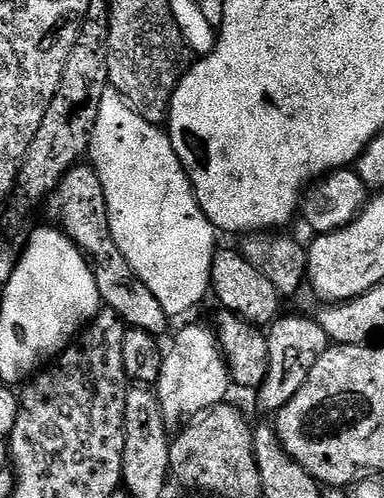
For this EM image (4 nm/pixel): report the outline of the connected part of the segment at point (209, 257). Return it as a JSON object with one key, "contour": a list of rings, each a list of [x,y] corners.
{"contour":[[[107,89],[101,97],[100,108],[97,109],[96,127],[93,129],[89,150],[89,158],[90,157],[90,166],[95,168],[97,177],[101,181],[101,189],[105,189],[105,205],[109,205],[109,221],[111,222],[113,241],[117,241],[117,249],[121,249],[121,253],[125,253],[125,261],[129,261],[129,265],[133,265],[133,273],[137,273],[137,277],[141,277],[141,281],[145,281],[145,285],[149,285],[153,297],[157,297],[157,301],[161,301],[161,309],[165,309],[165,313],[168,317],[183,315],[186,311],[193,310],[206,295],[209,295],[211,266],[215,260],[215,252],[217,250],[217,244],[215,244],[217,228],[205,217],[205,213],[201,209],[201,205],[195,196],[195,190],[191,187],[189,177],[183,171],[181,161],[173,149],[171,136],[167,134],[162,126],[145,121],[145,117],[141,117],[137,114],[137,112],[131,108],[130,103],[124,99],[121,92],[114,89]]]}

